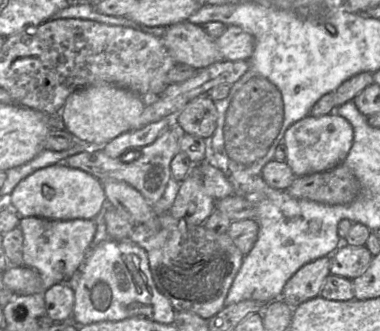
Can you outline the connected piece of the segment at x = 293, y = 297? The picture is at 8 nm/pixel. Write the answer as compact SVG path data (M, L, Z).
M321 257L303 265L286 282L281 297L292 308L317 297L330 274L330 257Z

